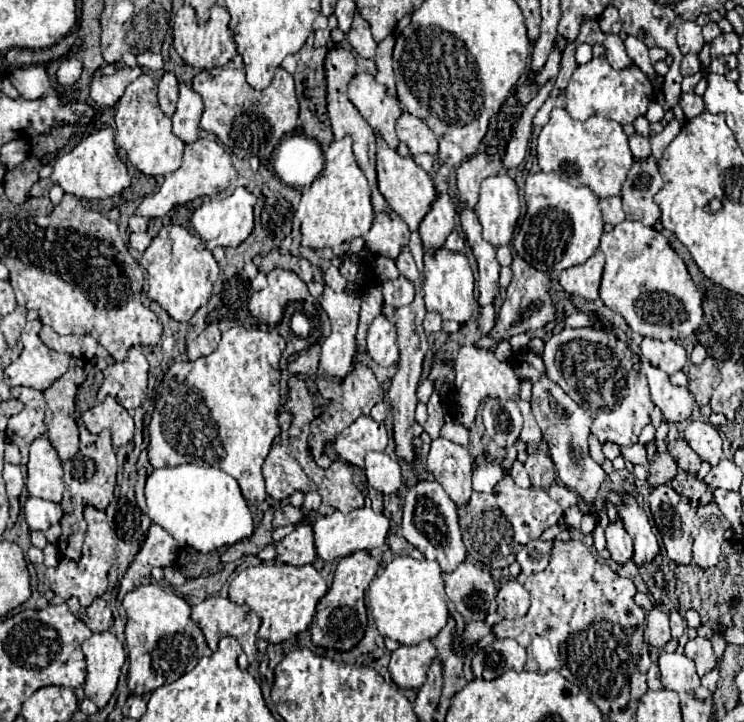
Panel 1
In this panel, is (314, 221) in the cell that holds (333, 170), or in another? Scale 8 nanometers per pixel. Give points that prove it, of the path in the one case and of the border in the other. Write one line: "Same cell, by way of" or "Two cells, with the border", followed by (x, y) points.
Same cell, by way of (326, 208)

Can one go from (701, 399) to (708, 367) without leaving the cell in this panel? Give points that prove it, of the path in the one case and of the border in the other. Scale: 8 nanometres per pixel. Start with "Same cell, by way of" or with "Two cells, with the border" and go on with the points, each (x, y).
Same cell, by way of (704, 383)

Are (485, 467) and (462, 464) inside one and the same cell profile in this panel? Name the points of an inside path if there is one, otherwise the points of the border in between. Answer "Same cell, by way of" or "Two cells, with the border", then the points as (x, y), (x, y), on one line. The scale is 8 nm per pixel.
Two cells, with the border (473, 490), (473, 487), (471, 486), (471, 480), (473, 477), (475, 458)

